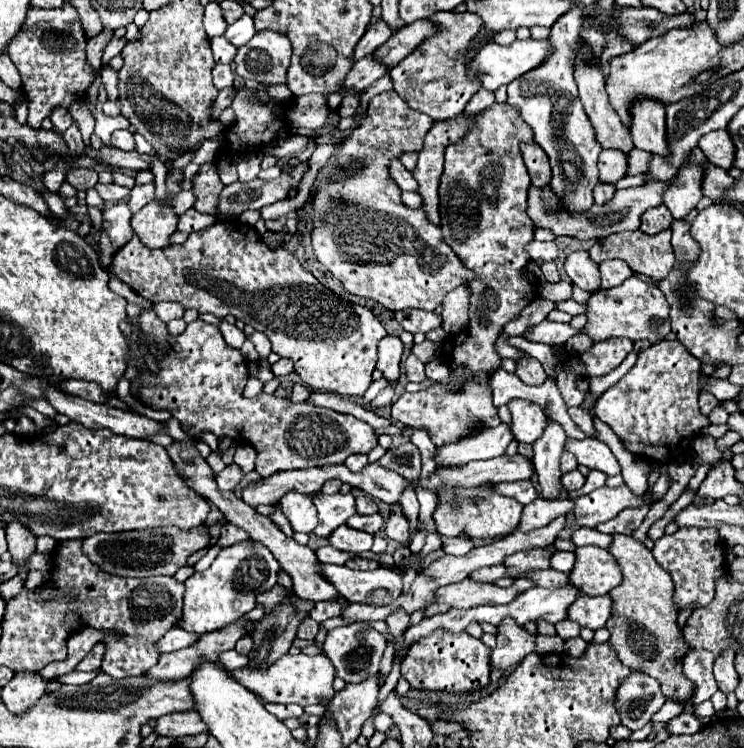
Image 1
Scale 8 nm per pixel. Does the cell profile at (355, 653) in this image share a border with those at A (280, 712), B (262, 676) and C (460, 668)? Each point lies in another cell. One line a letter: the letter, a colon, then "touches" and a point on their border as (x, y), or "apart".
A: apart
B: touches (331, 663)
C: apart

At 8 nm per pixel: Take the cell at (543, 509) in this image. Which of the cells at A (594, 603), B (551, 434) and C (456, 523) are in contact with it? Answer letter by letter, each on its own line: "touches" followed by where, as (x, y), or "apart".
A: apart
B: touches (550, 499)
C: touches (520, 517)

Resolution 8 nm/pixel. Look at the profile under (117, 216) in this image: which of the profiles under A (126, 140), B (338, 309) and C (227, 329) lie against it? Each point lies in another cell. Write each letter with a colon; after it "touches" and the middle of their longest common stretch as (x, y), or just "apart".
A: apart
B: touches (126, 243)
C: apart

